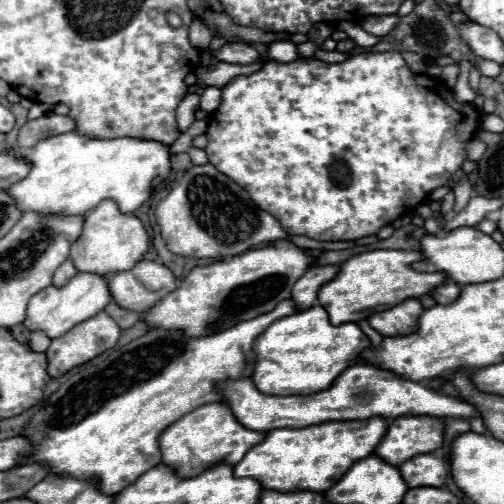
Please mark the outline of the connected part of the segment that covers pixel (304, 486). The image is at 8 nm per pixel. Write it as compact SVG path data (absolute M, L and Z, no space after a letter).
M379 416L367 420L331 420L305 428L277 428L267 432L265 440L243 456L233 468L233 476L255 478L265 490L327 492L351 464L373 454L379 436L383 436L383 428L387 424Z

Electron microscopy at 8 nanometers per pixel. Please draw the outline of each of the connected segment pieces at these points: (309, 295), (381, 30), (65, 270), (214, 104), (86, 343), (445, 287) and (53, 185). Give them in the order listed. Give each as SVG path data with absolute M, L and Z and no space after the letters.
M311 266L309 270L305 270L305 274L291 288L291 300L295 302L295 308L297 310L311 308L317 300L315 292L319 290L319 286L331 280L337 272L339 266Z
M391 14L391 16L367 16L367 18L361 22L361 26L363 26L369 34L385 36L397 22L399 22L399 16L397 16L397 14Z
M71 260L63 262L63 264L57 268L55 276L53 276L53 286L63 286L63 284L67 284L67 280L71 280L75 274L77 274L77 270L75 270L75 266L71 264Z
M207 86L205 92L201 94L201 104L199 104L199 108L201 108L203 112L207 112L207 114L213 114L213 112L219 108L219 104L221 104L221 90L215 88L215 86Z
M101 310L99 314L79 322L65 336L61 336L57 340L51 340L51 346L45 352L45 356L47 356L47 374L51 378L59 378L61 374L69 372L71 368L75 368L75 366L79 366L83 362L89 362L91 358L99 356L105 350L111 350L119 340L119 332L121 330L119 330L117 322L105 310Z
M443 282L441 286L431 290L431 296L437 304L451 304L451 300L455 300L455 296L459 296L459 292L461 292L461 288L457 284Z
M77 132L43 138L27 154L19 154L19 158L27 160L31 170L27 178L11 184L7 194L11 194L21 212L45 216L83 216L101 200L113 200L123 214L131 214L171 172L169 146L165 144L139 138L97 140L79 136Z

